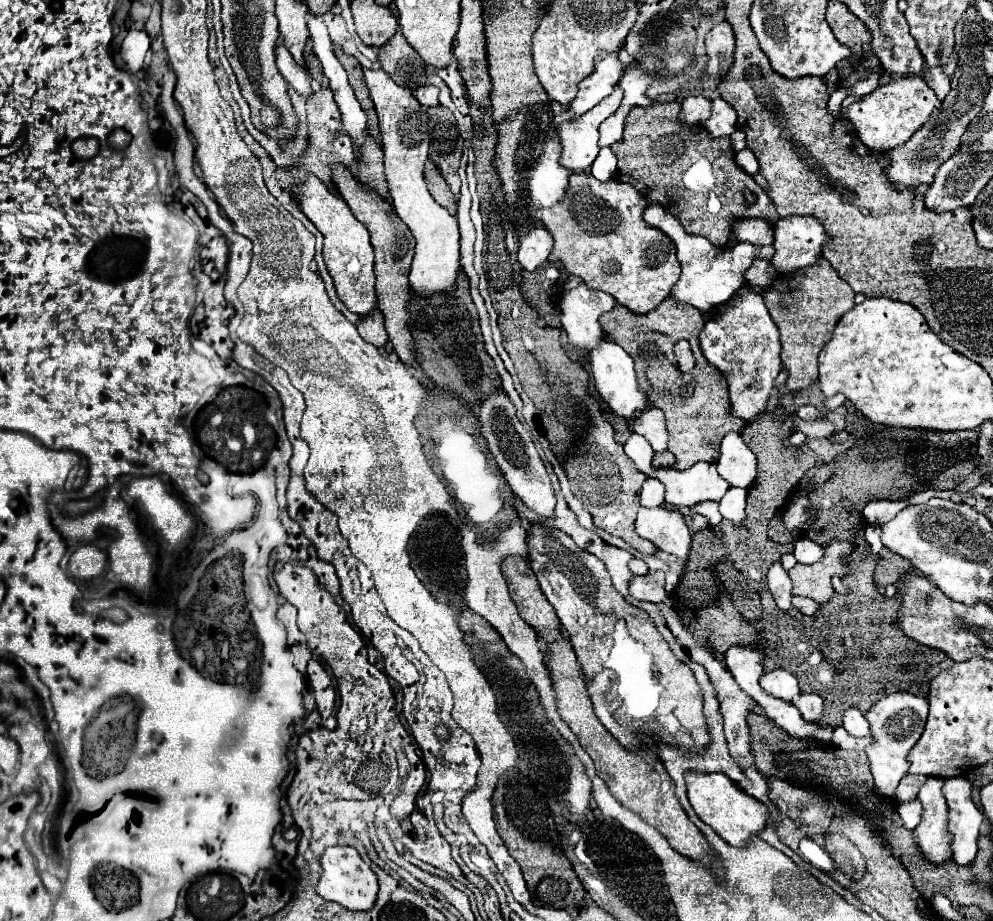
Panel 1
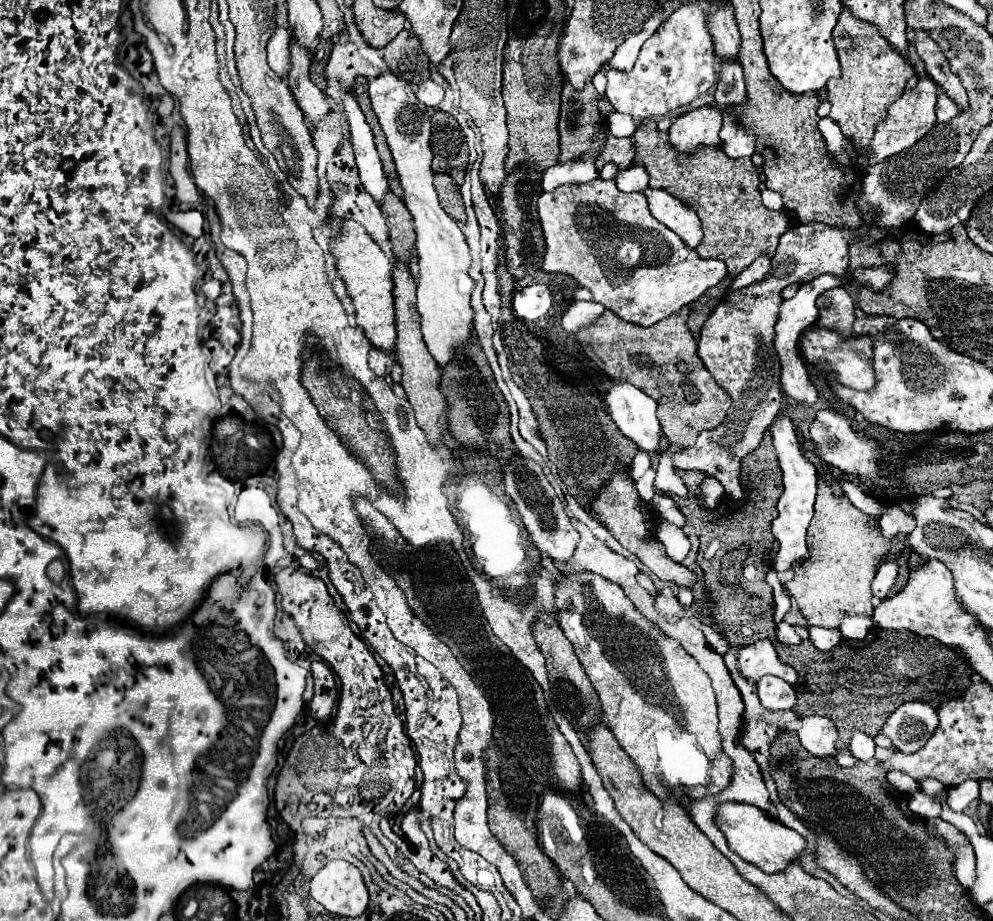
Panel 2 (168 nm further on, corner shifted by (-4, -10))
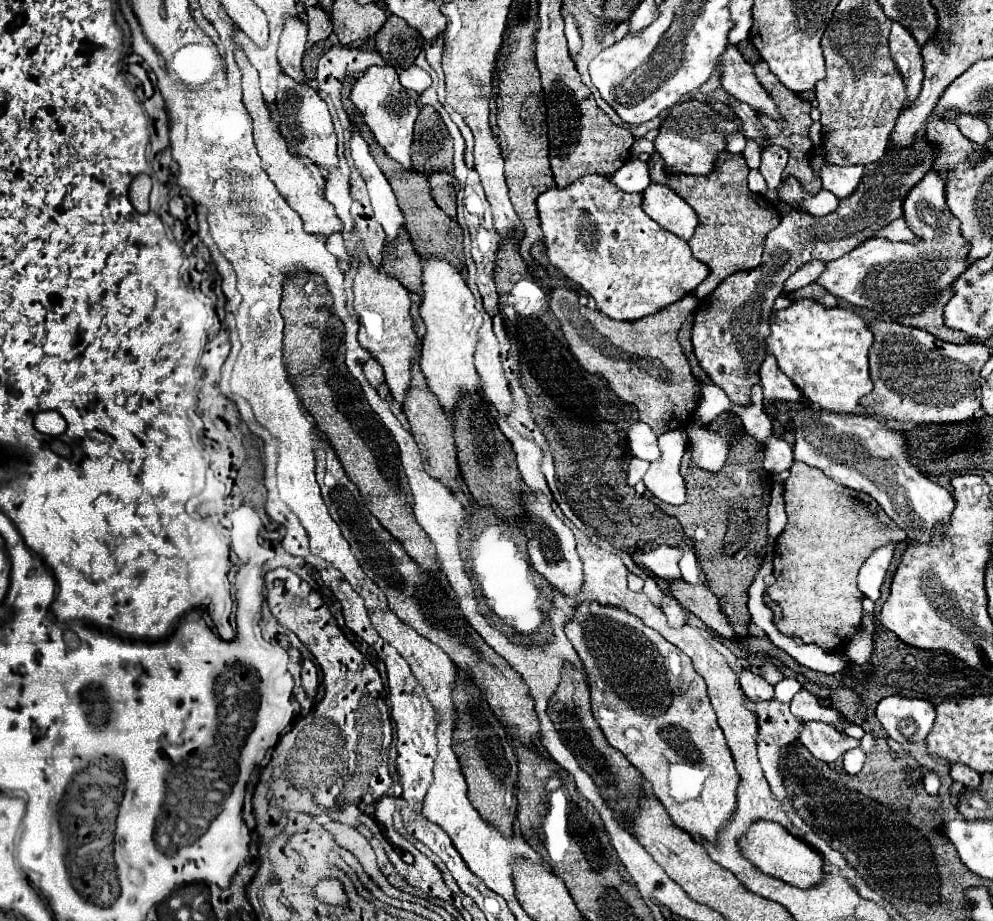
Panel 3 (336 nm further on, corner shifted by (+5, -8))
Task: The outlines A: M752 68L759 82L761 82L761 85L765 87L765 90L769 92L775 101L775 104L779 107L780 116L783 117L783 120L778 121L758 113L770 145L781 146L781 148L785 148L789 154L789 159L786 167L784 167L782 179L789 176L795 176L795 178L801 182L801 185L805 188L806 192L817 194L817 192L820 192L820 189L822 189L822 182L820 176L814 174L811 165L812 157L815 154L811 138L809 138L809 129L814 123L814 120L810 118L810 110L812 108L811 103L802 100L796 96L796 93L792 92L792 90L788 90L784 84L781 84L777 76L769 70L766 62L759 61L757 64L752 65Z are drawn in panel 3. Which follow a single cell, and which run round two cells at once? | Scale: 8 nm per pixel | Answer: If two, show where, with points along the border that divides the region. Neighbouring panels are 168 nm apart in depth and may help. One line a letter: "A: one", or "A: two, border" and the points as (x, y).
A: one

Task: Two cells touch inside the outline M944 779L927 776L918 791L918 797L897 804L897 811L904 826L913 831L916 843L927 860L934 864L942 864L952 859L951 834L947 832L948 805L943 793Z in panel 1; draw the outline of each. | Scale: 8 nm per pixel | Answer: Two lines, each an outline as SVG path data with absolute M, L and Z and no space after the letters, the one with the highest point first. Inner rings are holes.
M927 776L918 791L923 806L922 821L913 829L913 836L927 860L942 864L952 859L951 834L947 832L948 805L943 793L944 779Z
M918 797L906 802L899 802L897 804L897 811L904 826L908 830L913 831L913 829L921 824L923 806L920 800L918 800Z

